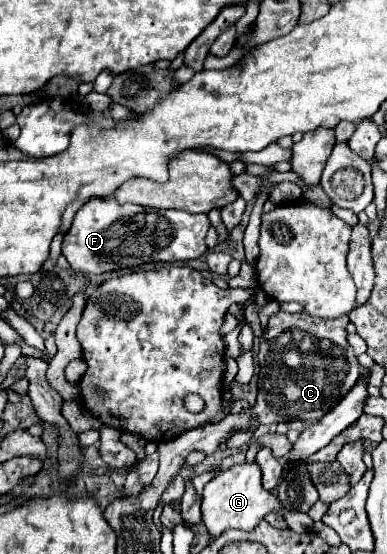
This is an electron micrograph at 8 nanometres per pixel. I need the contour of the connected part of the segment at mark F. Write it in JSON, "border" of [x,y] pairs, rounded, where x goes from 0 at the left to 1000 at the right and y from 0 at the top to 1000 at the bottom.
{"border":[[[233,356],[212,377],[196,384],[181,417],[165,424],[160,457],[171,460],[181,482],[212,493],[274,493],[310,482],[351,482],[382,471],[486,471],[512,468],[537,453],[532,421],[543,413],[537,388],[496,388],[465,377],[393,377],[367,370],[310,370],[289,356]]]}

